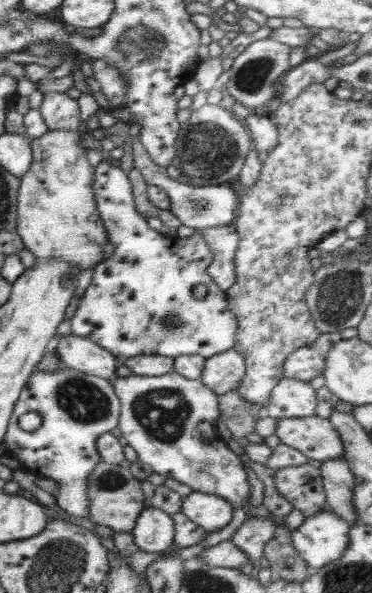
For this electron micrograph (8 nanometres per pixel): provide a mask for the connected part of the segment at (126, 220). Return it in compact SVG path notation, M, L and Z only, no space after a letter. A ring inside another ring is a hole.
M110 160L100 162L95 168L93 192L97 212L107 229L109 244L115 246L115 249L111 257L104 258L95 266L92 281L81 296L81 302L71 319L71 334L90 339L121 358L136 355L202 355L208 358L231 349L235 345L237 320L229 311L226 292L208 274L213 253L205 243L201 230L184 239L172 232L164 234L154 231L134 207L128 174ZM201 283L207 287L208 292L203 299L197 299L193 291Z

